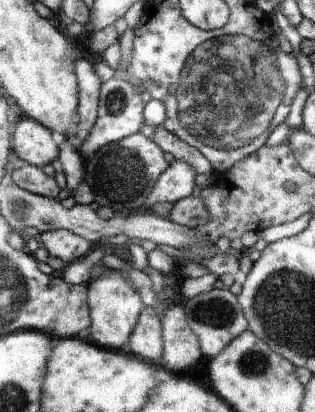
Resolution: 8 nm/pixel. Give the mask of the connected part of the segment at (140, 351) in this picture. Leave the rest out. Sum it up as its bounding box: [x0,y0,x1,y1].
[126,306,163,363]

